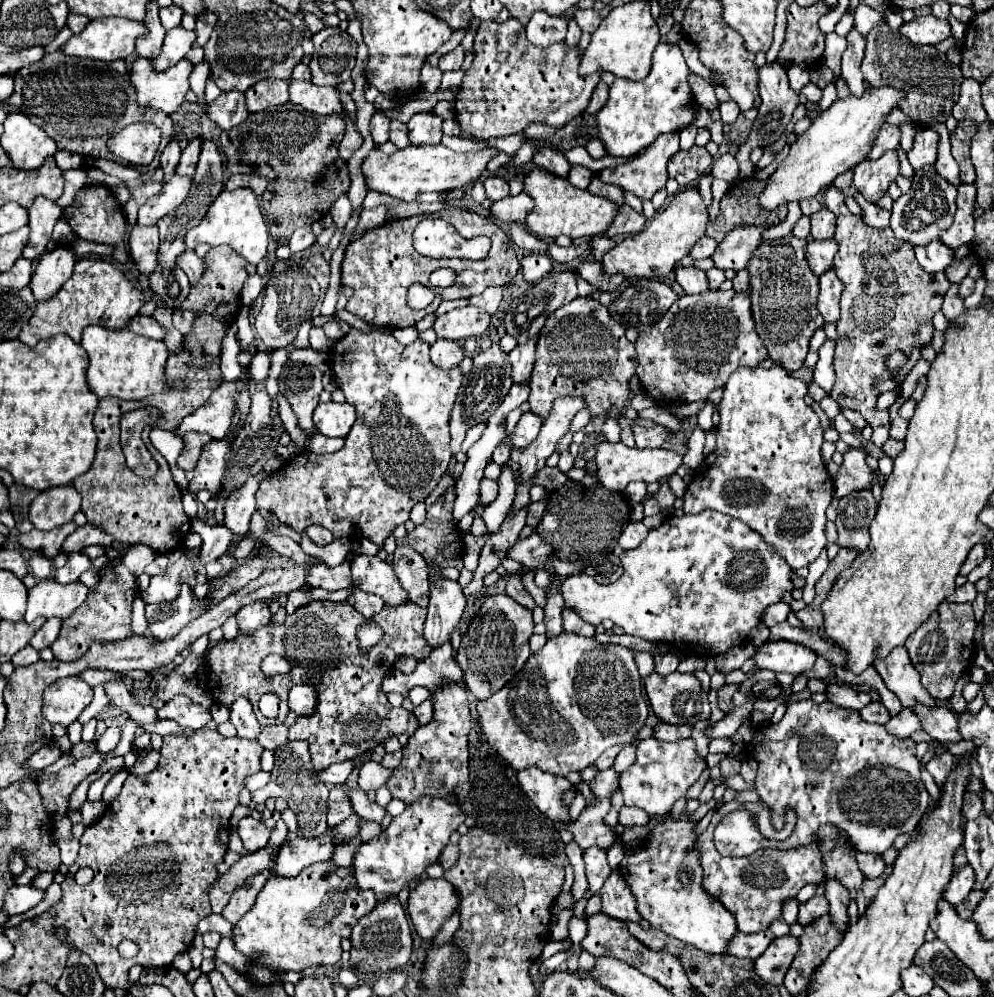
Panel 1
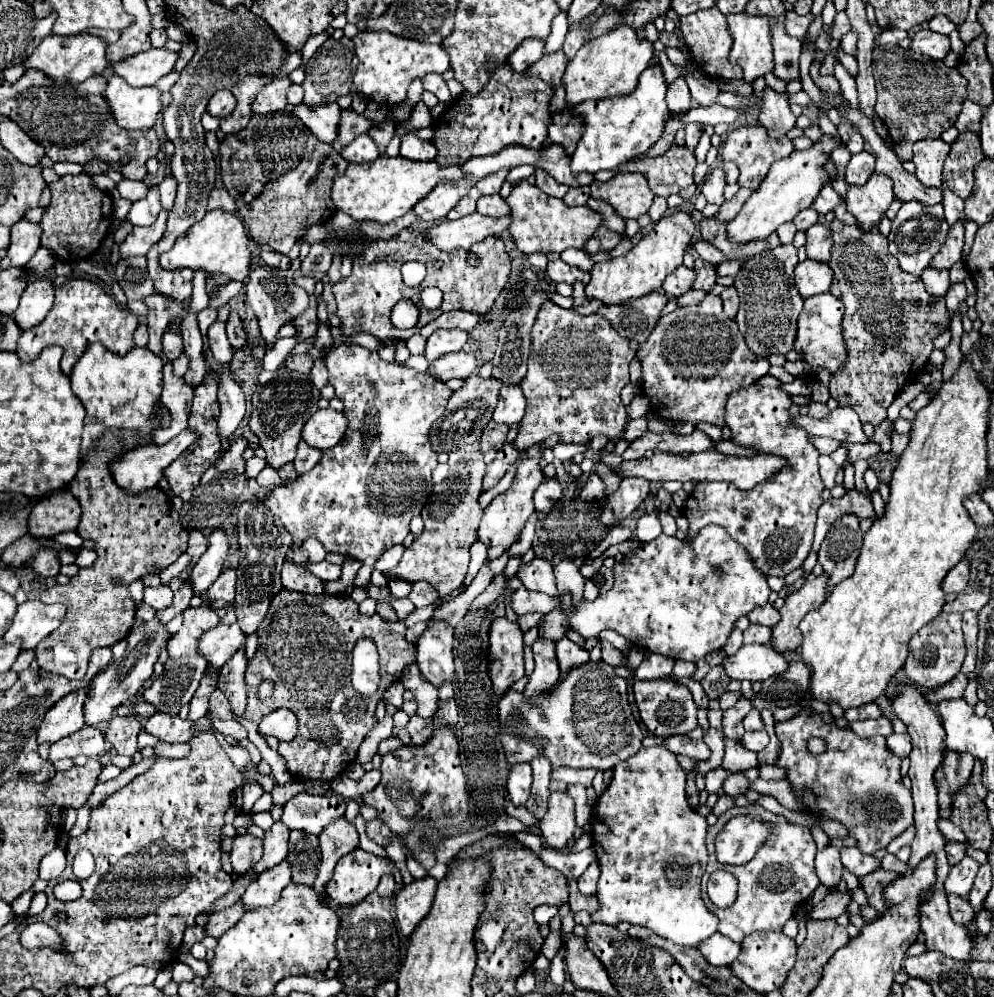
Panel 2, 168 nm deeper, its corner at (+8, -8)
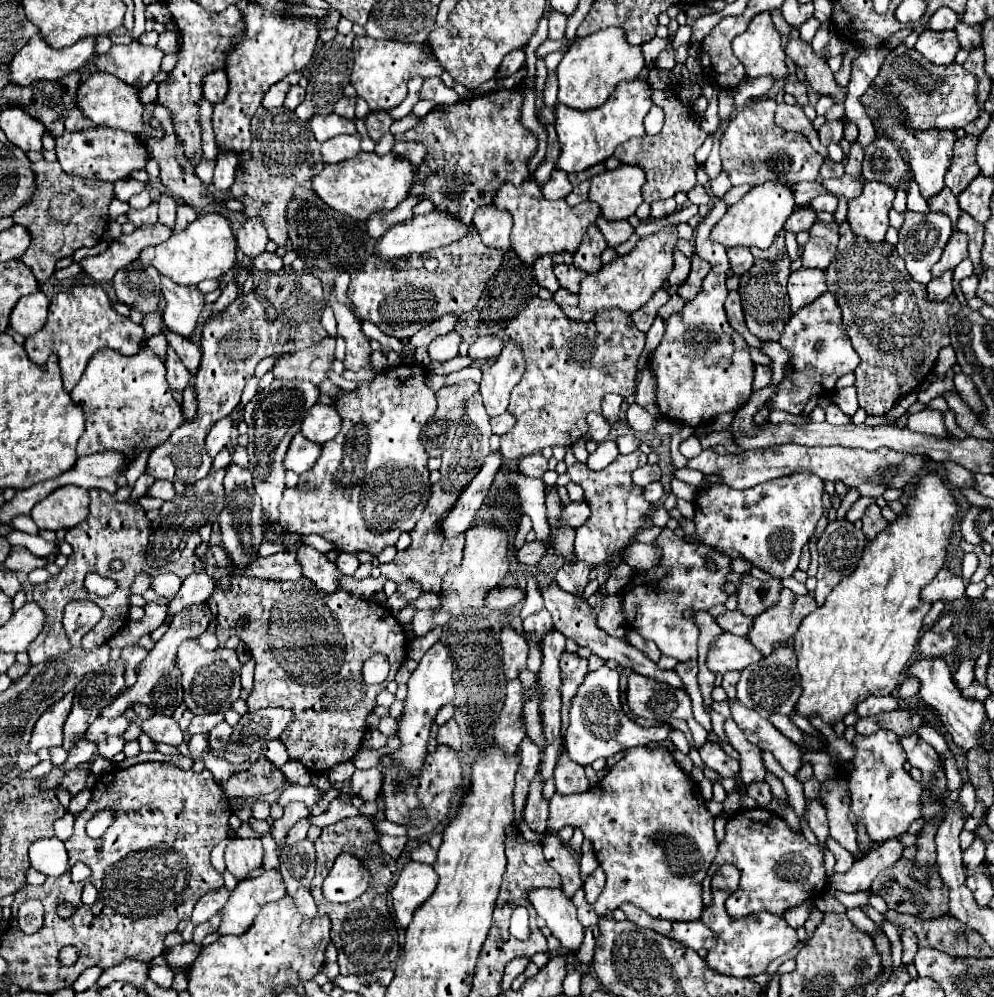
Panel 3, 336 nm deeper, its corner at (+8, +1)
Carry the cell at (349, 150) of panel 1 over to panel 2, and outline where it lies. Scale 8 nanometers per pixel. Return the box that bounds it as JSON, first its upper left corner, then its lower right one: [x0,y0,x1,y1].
[333,109,371,151]

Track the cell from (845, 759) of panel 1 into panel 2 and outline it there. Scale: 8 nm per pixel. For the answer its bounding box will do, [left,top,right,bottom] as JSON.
[775,709,913,855]

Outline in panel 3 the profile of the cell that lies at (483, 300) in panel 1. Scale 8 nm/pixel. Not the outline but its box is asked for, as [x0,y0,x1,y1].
[411,314,457,348]

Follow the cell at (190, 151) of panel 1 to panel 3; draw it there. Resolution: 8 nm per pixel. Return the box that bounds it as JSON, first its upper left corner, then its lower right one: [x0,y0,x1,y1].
[159,194,175,226]

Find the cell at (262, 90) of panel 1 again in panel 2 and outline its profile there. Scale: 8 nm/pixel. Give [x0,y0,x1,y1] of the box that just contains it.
[251,79,291,113]

